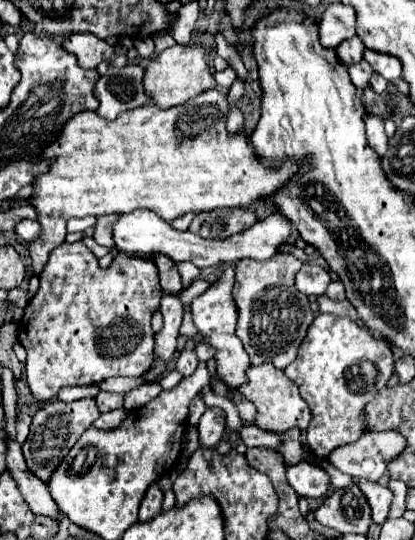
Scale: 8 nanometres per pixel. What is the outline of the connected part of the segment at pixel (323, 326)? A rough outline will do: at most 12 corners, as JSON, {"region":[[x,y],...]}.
{"region":[[316,315],[284,373],[310,405],[314,455],[368,433],[390,343]]}

